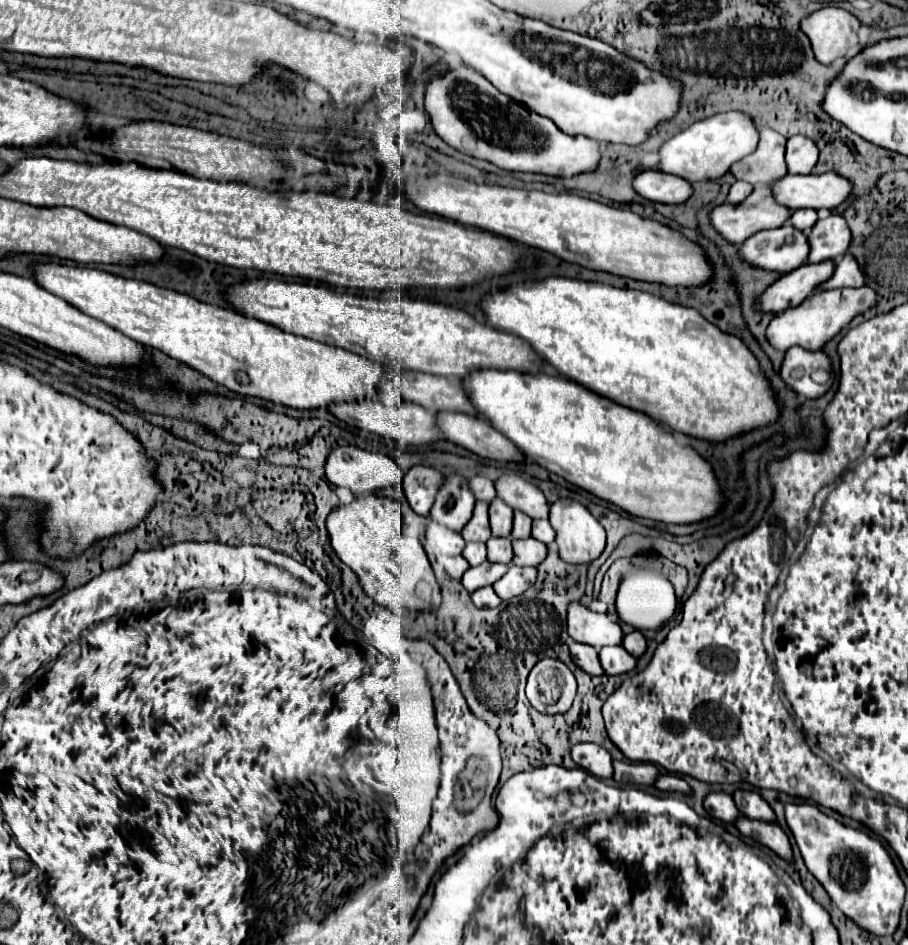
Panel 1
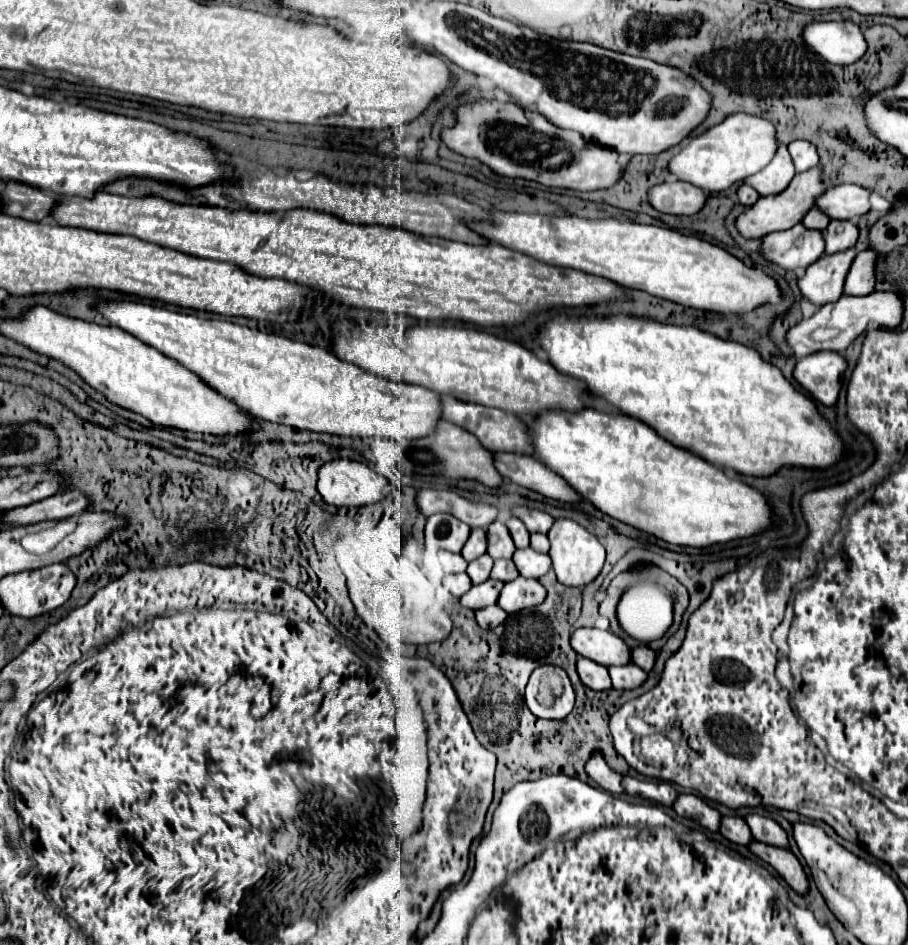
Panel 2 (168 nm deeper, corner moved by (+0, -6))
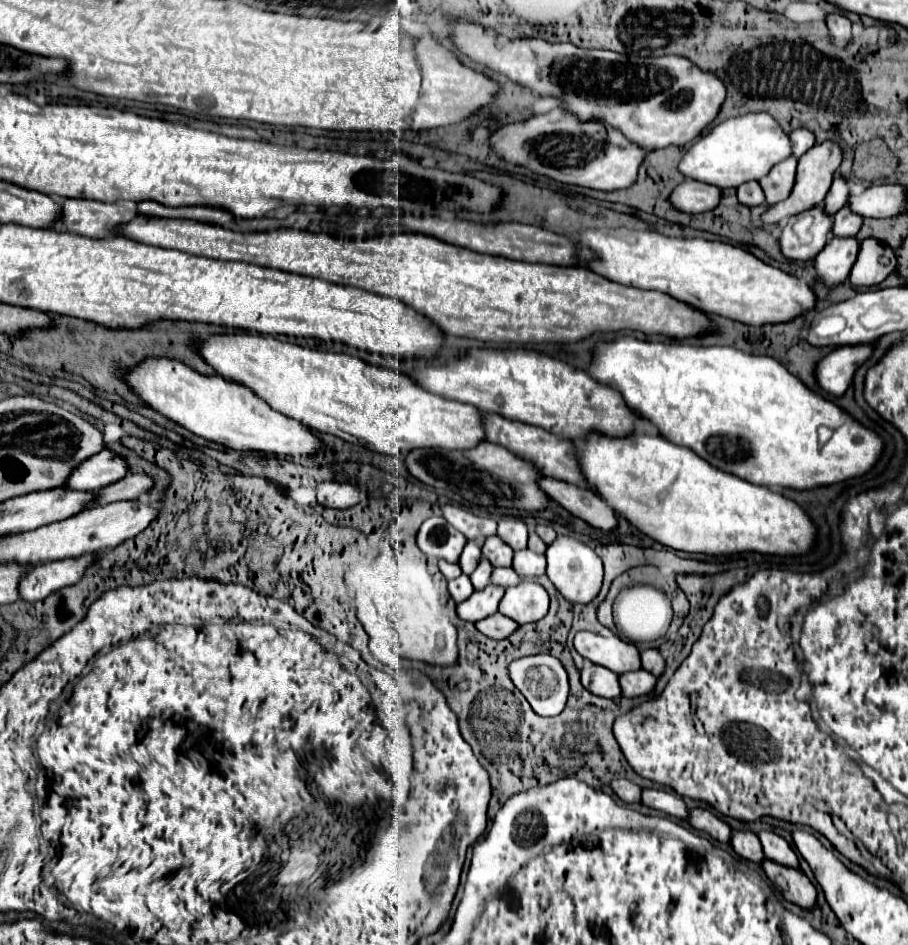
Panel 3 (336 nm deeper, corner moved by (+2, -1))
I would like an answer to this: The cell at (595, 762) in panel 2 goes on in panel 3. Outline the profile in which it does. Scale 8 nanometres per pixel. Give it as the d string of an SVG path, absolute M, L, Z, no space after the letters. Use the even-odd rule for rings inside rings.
M615 779L611 783L611 789L625 803L639 803L641 801L641 787L637 787L635 783L631 783L627 779Z

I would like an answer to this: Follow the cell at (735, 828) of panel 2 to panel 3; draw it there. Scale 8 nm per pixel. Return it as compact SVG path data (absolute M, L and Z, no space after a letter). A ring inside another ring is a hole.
M735 831L733 839L731 839L731 845L733 845L733 849L739 857L743 857L751 863L761 865L761 859L765 859L757 835L751 833L751 831Z

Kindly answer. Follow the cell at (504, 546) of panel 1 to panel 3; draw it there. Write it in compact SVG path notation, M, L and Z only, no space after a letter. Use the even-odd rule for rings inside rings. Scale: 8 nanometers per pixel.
M499 567L499 569L495 569L493 571L493 575L491 575L491 583L493 585L501 585L501 587L513 587L513 585L517 585L521 581L521 577L511 569L511 567Z

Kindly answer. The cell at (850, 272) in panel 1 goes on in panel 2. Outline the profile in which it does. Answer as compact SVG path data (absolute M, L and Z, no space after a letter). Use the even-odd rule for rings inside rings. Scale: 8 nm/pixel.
M863 250L855 256L847 280L845 280L845 294L855 294L855 296L865 296L873 292L875 286L875 274L873 274L873 266L875 266L877 254L873 250Z

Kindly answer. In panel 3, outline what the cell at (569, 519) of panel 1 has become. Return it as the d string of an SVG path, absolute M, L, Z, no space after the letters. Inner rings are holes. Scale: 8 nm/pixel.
M561 535L561 537L555 539L553 545L547 547L547 577L551 579L551 583L557 587L557 591L569 603L587 605L597 597L597 593L601 589L603 565L601 565L601 559L595 555L595 551L591 547L583 545L575 537Z

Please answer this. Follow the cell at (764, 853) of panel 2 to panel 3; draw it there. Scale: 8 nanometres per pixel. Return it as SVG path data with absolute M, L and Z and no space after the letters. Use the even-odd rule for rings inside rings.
M769 859L763 861L763 871L771 879L771 883L777 887L777 891L783 893L783 897L789 903L799 905L801 909L815 909L817 903L817 891L811 885L811 881L803 875L803 871L783 867L779 863L773 863Z

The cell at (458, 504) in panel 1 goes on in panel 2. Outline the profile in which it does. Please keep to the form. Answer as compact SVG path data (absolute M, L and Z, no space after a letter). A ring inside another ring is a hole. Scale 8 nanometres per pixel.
M435 514L427 518L425 524L425 546L445 548L451 552L461 552L463 544L469 538L471 528L461 520L455 520L451 514Z

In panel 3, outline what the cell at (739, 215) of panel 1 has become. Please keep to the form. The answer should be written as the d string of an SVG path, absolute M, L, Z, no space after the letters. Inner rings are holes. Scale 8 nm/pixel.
M817 143L815 147L811 147L805 155L801 155L799 159L799 165L797 165L797 181L795 181L795 187L793 187L793 193L787 201L783 203L777 203L777 205L771 205L769 211L763 215L763 221L765 223L779 223L779 221L785 221L787 217L791 215L797 215L805 209L811 209L813 205L819 205L829 187L831 187L831 181L833 181L833 173L839 169L841 165L841 159L843 159L843 151L841 147L837 147L837 143Z

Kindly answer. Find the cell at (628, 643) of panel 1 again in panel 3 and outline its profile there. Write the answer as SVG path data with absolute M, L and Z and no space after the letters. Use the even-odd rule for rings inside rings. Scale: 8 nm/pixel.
M647 649L641 653L641 663L643 663L643 669L653 673L655 677L661 677L663 671L665 671L665 659L659 655L657 649Z

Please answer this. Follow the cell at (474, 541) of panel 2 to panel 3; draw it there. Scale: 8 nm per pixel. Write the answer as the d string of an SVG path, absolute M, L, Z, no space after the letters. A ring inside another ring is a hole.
M467 541L463 553L461 553L461 559L459 559L459 567L465 575L471 575L471 571L477 567L481 559L481 549L475 545L475 541Z

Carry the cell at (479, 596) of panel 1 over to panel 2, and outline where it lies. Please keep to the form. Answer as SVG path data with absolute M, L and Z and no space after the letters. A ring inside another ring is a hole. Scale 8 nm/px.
M493 604L493 606L477 610L475 616L477 616L477 624L481 628L495 628L497 624L501 624L507 618L507 612L503 612L497 604Z

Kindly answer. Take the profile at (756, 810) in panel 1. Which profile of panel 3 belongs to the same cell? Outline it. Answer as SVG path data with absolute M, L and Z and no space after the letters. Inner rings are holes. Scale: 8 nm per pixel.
M761 831L759 839L761 839L763 851L765 851L765 855L769 855L769 859L777 859L777 863L785 863L787 867L799 867L799 859L797 859L795 851L789 847L789 843L783 837L779 837L771 831Z

